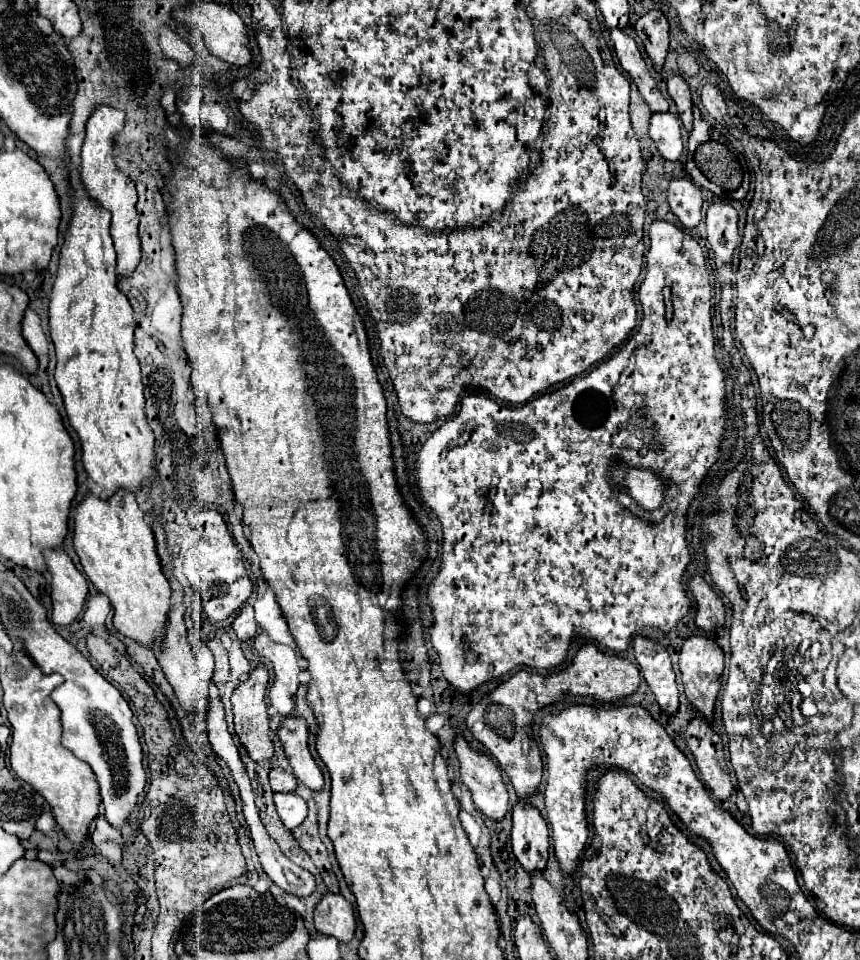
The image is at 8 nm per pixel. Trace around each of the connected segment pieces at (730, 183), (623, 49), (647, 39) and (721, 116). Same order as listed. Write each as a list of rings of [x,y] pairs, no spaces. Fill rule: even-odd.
[[[694,106],[694,128],[692,128],[690,138],[688,138],[686,172],[690,174],[690,178],[692,178],[698,186],[710,190],[710,192],[716,194],[716,196],[730,194],[730,192],[738,190],[738,188],[740,188],[740,182],[742,182],[742,166],[740,166],[738,158],[728,150],[728,146],[718,146],[718,142],[710,138],[710,124],[704,122],[698,106]],[[706,142],[712,142],[712,144],[708,144],[706,148],[700,148],[700,146],[706,144]]]
[[[620,28],[610,30],[610,38],[614,42],[614,50],[616,50],[616,56],[620,60],[620,66],[624,68],[624,72],[628,72],[628,76],[632,76],[634,84],[638,86],[642,98],[648,102],[652,112],[668,110],[668,100],[660,94],[656,80],[652,78],[646,62],[642,60],[642,54],[640,54],[634,38],[628,36]]]
[[[650,10],[634,24],[634,28],[654,62],[654,68],[660,70],[668,52],[668,20],[660,10]]]
[[[704,84],[702,92],[700,92],[700,98],[702,98],[702,106],[708,110],[708,114],[712,118],[725,125],[731,124],[726,102],[724,102],[720,92],[712,84]]]

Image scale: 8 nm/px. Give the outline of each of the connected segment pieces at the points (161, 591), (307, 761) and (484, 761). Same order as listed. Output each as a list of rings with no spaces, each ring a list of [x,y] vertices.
[[[118,490],[108,500],[102,500],[96,494],[86,494],[82,502],[72,510],[72,520],[74,520],[74,532],[72,532],[74,550],[80,556],[80,564],[88,580],[96,586],[98,592],[110,598],[110,604],[114,608],[116,630],[124,636],[138,640],[140,644],[152,646],[156,638],[160,638],[160,632],[164,632],[166,614],[170,610],[170,584],[162,574],[160,558],[156,554],[154,532],[146,520],[146,514],[140,510],[136,496],[128,490]]]
[[[284,718],[278,728],[280,742],[294,770],[294,776],[310,790],[318,792],[324,786],[324,776],[308,748],[308,726],[304,718]]]
[[[456,736],[452,746],[460,760],[460,782],[472,792],[476,808],[492,820],[502,820],[508,808],[508,790],[498,766],[490,758],[474,752],[462,736]]]

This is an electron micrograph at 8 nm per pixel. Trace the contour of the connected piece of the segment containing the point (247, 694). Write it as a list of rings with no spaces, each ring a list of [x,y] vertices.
[[[260,664],[250,672],[248,680],[244,680],[236,686],[236,690],[232,694],[234,730],[254,762],[270,760],[274,754],[274,742],[270,738],[270,716],[268,716],[268,706],[266,706],[266,688],[268,688],[268,670]]]

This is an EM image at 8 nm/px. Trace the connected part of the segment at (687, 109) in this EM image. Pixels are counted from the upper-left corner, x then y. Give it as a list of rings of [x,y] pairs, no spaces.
[[[672,72],[672,74],[668,74],[666,86],[668,86],[670,98],[676,102],[676,108],[678,108],[684,128],[690,132],[690,128],[692,128],[692,94],[690,94],[686,80]]]

